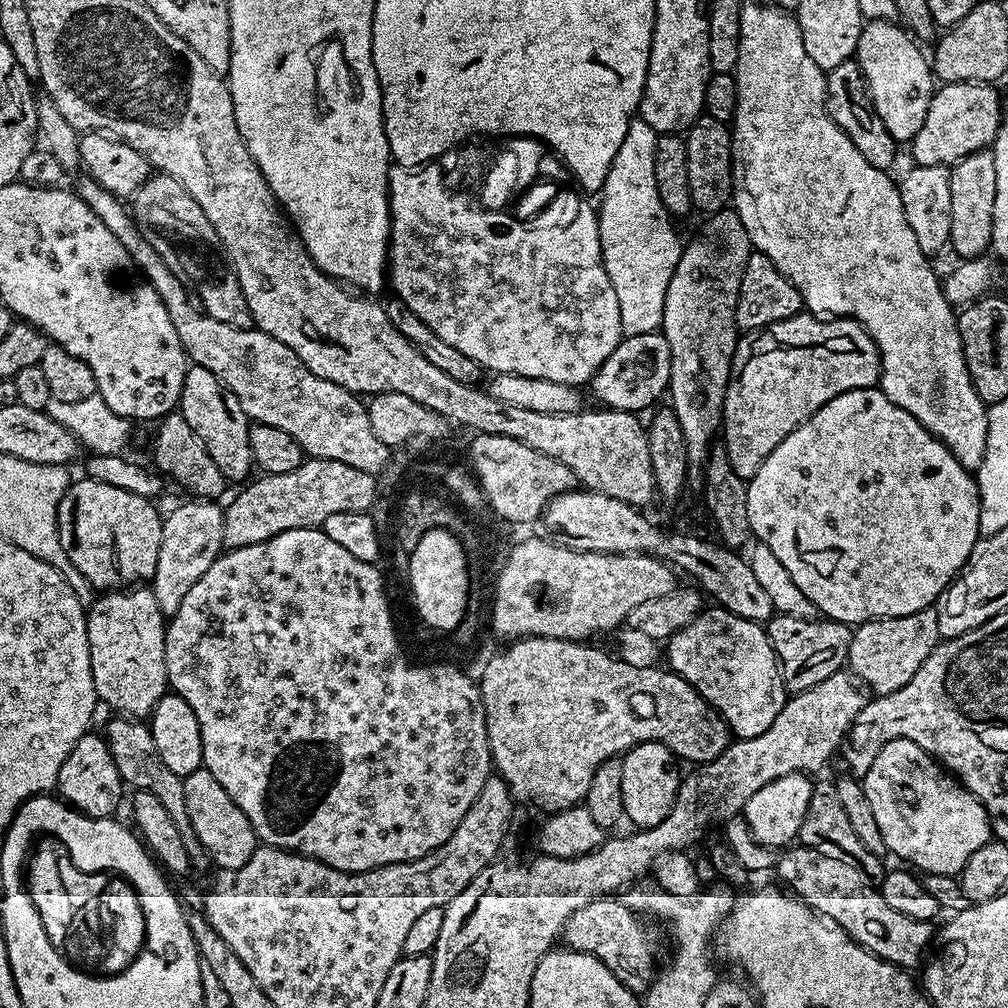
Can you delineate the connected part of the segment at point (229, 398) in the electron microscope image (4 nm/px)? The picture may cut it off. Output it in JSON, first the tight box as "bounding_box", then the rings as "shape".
{"bounding_box":[178,366,254,482],"shape":[[[195,366],[189,367],[186,378],[182,382],[178,411],[182,418],[186,418],[186,423],[193,428],[194,434],[202,438],[206,446],[206,454],[214,458],[214,466],[222,470],[225,481],[244,482],[253,475],[254,465],[248,433],[250,421],[239,405],[238,398],[214,373]]]}

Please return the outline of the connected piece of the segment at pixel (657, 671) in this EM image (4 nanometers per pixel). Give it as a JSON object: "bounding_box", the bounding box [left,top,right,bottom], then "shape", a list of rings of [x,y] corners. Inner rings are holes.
{"bounding_box":[478,636,734,814],"shape":[[[525,636],[523,640],[513,640],[497,656],[488,660],[484,673],[478,676],[478,687],[480,689],[480,701],[484,707],[484,721],[486,722],[486,734],[488,735],[488,755],[491,767],[495,775],[501,776],[506,786],[512,791],[513,801],[524,804],[533,804],[541,808],[544,814],[562,812],[567,808],[575,808],[584,799],[584,795],[590,790],[590,781],[594,778],[594,770],[602,766],[602,762],[615,760],[623,757],[636,744],[646,742],[658,742],[665,744],[672,755],[681,761],[689,760],[695,766],[708,764],[718,754],[728,749],[734,737],[728,730],[728,723],[720,717],[714,709],[700,697],[698,690],[690,686],[681,676],[671,670],[660,668],[639,668],[628,660],[619,660],[616,656],[607,656],[600,648],[591,648],[588,642],[577,642],[575,640],[559,640],[558,638],[542,638],[541,636]]]}

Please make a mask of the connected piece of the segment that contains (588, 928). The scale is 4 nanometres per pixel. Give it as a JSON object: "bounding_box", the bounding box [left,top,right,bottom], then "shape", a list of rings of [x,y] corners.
{"bounding_box":[562,898,658,994],"shape":[[[597,898],[582,906],[582,910],[574,910],[574,914],[564,923],[562,940],[568,943],[565,945],[571,951],[585,952],[598,958],[598,962],[605,964],[610,974],[626,986],[626,990],[643,994],[652,985],[658,971],[656,944],[643,923],[647,924],[639,912],[624,905],[623,899]]]}

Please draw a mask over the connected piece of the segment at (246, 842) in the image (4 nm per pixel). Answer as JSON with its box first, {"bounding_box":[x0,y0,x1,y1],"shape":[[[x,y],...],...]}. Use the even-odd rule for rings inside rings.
{"bounding_box":[183,766,258,870],"shape":[[[202,766],[194,770],[194,774],[183,777],[183,782],[186,814],[190,814],[190,826],[194,826],[194,834],[208,852],[209,861],[220,870],[246,866],[258,847],[256,831],[254,826],[250,826],[250,818],[238,810],[238,802],[234,802],[234,798],[222,790],[218,778],[214,778],[208,768]]]}

